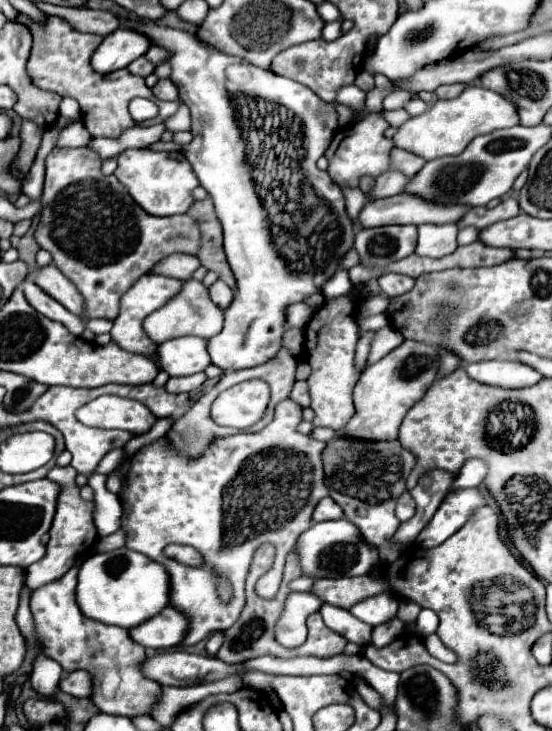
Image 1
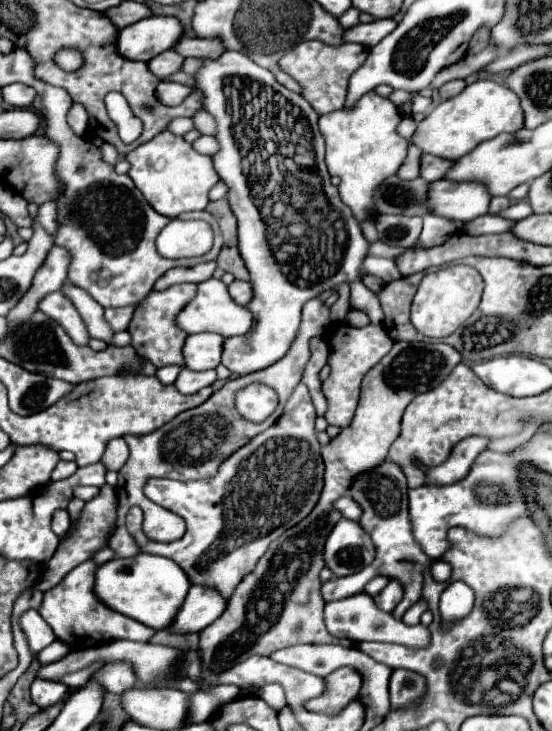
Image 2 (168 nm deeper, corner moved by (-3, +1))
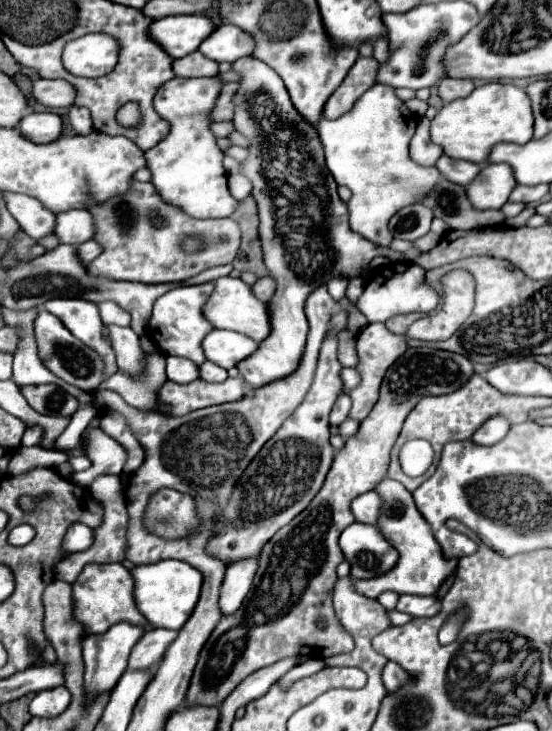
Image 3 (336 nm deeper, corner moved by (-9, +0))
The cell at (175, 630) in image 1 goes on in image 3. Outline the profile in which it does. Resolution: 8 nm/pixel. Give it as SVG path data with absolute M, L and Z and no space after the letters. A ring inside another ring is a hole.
M249 557L235 561L227 567L227 575L221 585L221 599L219 599L223 615L229 615L237 611L237 607L241 607L241 601L245 599L253 583L253 575L257 573L257 563L259 557Z

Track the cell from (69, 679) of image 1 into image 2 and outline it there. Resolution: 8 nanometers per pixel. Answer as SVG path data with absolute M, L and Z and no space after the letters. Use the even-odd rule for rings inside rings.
M113 662L109 666L103 666L95 676L91 676L95 682L99 682L107 692L121 694L123 690L129 690L137 686L137 678L129 664L125 662Z

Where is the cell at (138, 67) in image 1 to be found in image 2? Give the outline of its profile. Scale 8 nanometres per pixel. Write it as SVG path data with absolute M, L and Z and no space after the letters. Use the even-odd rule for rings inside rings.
M165 50L163 54L151 58L147 62L151 74L155 74L157 78L165 78L173 72L177 72L181 68L181 62L183 62L183 56L179 56L175 50Z

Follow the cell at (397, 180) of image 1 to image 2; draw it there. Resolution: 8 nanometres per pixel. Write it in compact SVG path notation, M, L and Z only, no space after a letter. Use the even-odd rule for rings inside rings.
M409 144L409 154L405 158L405 162L401 164L397 176L403 178L403 180L411 180L411 178L417 178L419 176L419 158L421 158L421 150L413 144Z

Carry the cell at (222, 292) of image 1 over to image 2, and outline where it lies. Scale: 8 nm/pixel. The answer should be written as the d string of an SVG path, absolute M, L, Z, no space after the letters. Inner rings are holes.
M233 280L229 286L227 286L231 298L235 298L235 302L239 302L241 306L245 306L249 300L251 300L251 284L249 282L243 282L243 280Z

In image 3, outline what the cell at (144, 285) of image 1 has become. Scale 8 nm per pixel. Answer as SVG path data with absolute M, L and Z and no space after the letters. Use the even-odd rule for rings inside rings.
M203 283L203 285L193 285L193 287L175 287L161 295L155 305L153 305L153 315L147 325L147 335L159 345L159 349L165 355L177 355L177 357L187 357L195 365L205 363L205 353L203 353L203 339L213 331L213 325L205 321L203 317L203 305L207 303L209 295L213 293L215 283Z

